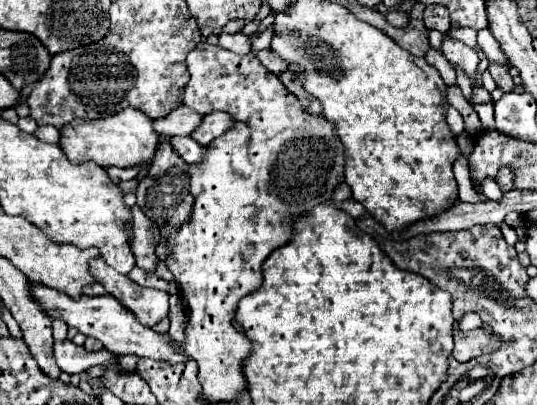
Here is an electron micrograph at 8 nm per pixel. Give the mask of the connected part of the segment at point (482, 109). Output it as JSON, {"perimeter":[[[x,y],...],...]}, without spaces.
{"perimeter":[[[489,102],[489,104],[477,104],[477,106],[473,106],[473,108],[475,108],[475,112],[479,114],[479,120],[481,120],[483,128],[493,130],[493,128],[495,128],[495,120],[493,120],[493,104],[491,104],[491,102]]]}

